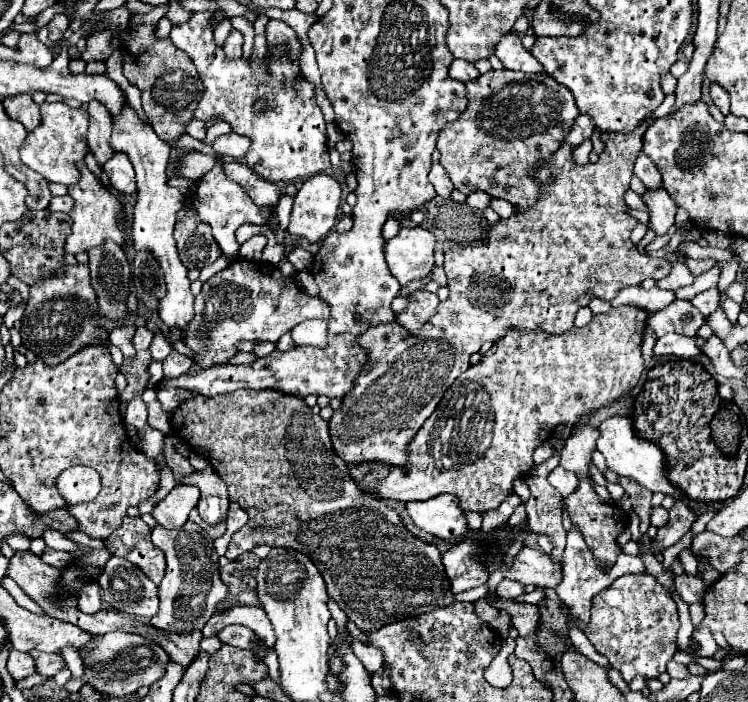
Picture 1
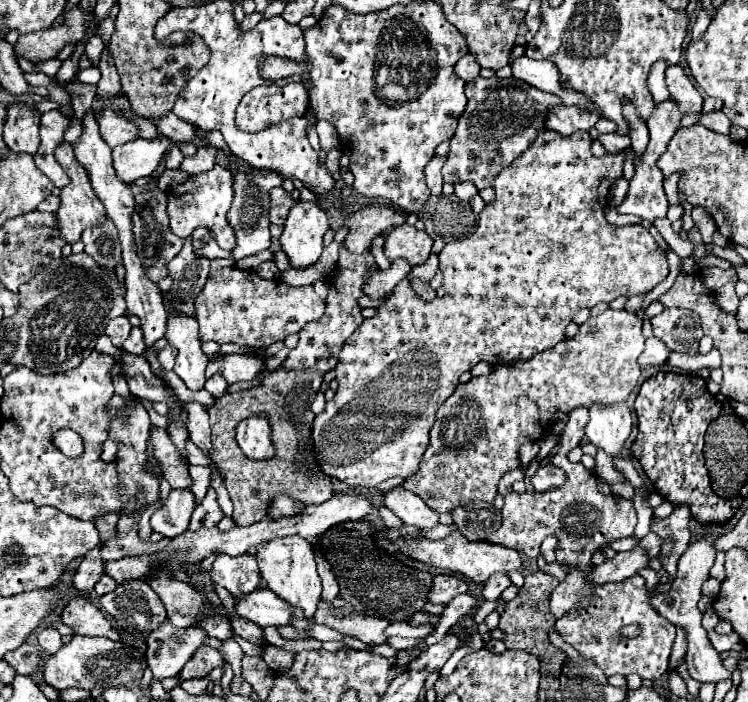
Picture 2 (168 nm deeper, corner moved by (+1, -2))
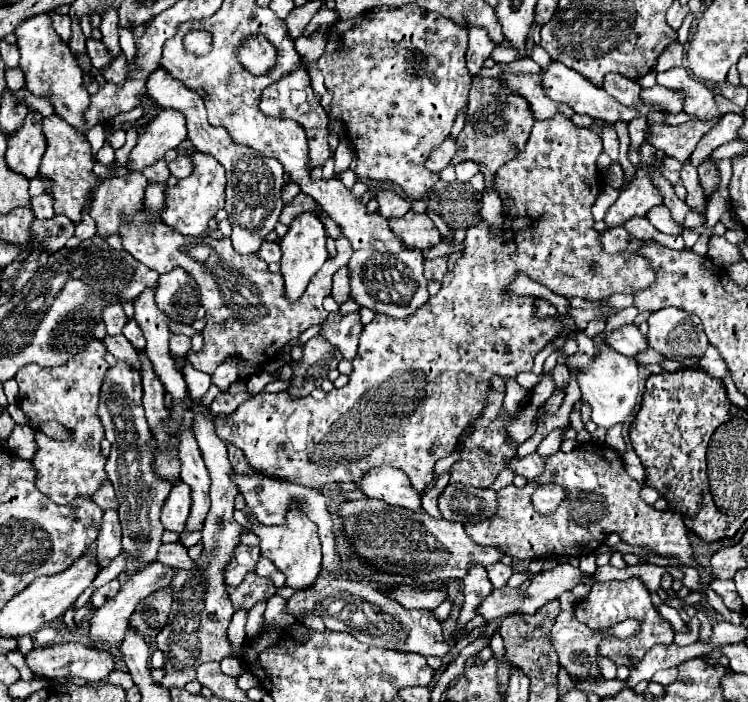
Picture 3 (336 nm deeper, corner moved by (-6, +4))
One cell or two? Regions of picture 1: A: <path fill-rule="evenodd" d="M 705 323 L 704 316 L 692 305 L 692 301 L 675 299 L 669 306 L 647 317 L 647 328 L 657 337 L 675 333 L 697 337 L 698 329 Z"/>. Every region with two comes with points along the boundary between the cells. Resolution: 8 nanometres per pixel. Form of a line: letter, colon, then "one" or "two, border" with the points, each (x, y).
A: one

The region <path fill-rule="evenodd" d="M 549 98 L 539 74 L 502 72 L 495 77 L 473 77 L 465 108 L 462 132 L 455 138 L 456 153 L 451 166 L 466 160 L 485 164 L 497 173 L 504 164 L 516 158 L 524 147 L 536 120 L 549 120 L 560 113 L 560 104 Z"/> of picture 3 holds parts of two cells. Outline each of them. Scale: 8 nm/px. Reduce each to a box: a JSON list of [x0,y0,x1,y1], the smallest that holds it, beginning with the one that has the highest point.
[[495,72,560,120],[451,77,535,173]]

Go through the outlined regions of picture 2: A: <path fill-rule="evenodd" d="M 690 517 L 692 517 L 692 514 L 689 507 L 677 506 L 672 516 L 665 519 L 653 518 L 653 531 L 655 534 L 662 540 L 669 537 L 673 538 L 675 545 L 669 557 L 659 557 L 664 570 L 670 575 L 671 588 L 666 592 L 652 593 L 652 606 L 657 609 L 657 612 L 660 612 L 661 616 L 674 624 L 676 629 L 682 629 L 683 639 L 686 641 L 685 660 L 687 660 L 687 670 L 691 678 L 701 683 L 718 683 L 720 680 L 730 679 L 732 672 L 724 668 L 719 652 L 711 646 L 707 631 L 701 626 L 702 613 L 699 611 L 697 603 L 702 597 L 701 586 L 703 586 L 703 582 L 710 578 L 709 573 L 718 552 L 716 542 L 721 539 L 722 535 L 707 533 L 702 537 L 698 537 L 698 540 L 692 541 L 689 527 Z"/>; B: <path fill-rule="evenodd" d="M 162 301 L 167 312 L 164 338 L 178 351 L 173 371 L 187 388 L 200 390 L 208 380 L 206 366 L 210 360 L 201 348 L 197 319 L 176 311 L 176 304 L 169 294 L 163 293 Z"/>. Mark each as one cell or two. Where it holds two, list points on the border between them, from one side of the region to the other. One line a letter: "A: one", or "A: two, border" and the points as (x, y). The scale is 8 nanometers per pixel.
A: two, border (691, 540), (678, 558), (676, 575), (672, 580)
B: one

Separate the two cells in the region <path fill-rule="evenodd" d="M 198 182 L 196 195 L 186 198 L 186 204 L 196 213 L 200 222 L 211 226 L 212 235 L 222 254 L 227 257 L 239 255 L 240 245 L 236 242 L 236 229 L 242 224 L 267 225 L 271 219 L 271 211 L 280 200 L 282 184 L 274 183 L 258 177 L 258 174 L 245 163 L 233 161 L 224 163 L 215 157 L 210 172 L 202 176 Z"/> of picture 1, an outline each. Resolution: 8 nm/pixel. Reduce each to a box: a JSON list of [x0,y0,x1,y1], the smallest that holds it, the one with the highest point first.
[[186,157,271,257],[224,161,282,210]]

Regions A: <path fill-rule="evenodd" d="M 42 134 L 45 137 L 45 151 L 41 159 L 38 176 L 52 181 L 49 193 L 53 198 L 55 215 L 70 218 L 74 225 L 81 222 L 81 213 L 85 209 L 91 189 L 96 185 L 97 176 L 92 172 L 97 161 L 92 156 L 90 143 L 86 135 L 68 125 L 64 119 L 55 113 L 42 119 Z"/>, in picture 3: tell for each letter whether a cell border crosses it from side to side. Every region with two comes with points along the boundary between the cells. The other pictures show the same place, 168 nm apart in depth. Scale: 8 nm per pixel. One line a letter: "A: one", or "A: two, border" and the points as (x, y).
A: one

